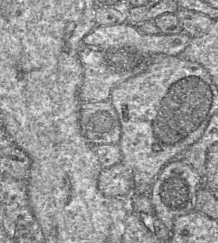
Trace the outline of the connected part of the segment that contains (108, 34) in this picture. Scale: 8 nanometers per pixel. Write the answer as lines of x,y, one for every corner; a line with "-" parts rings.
126,21
108,26
97,25
83,38
78,50
83,66
83,81
78,92
79,99
81,102
109,100
114,87
143,72
155,55
179,56
190,41
191,37
185,32
143,34
137,26

